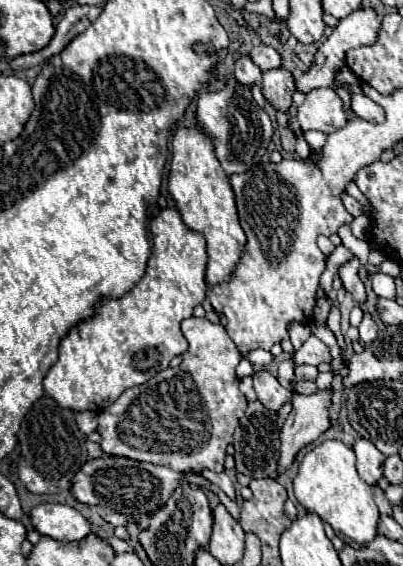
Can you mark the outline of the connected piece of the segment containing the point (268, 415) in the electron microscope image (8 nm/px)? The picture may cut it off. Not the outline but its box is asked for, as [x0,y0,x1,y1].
[234,402,278,478]

